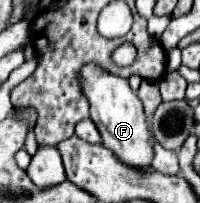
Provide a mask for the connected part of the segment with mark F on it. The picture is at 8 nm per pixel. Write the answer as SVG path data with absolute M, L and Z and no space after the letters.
M86 64L80 68L80 88L82 94L88 98L90 118L102 134L102 144L108 146L122 162L136 168L148 168L152 162L150 130L146 126L142 102L130 88L128 80L110 74L102 66Z

